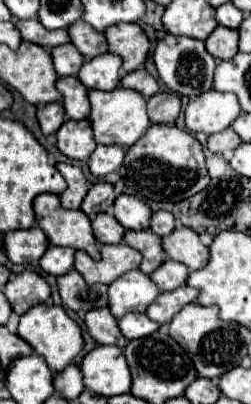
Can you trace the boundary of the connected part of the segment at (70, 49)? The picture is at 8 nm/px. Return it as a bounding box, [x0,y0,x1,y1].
[51,44,85,76]

